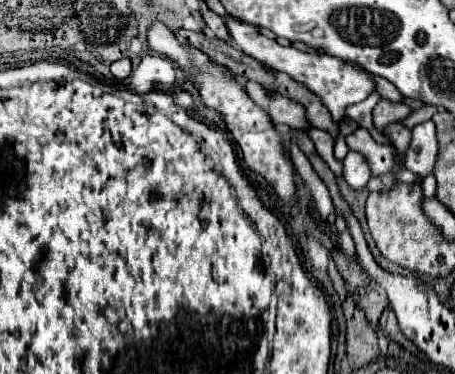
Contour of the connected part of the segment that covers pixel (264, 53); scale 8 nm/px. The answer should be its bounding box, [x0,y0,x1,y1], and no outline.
[225,16,373,122]

